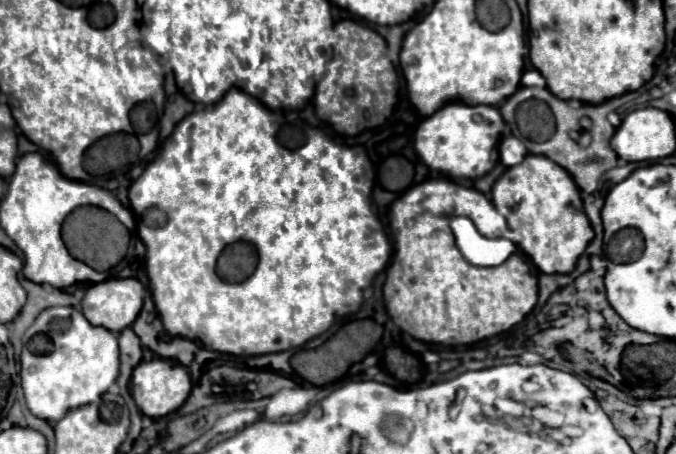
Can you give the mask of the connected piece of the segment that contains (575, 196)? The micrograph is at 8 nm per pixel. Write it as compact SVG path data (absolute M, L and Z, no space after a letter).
M528 154L522 164L508 168L492 188L492 204L508 222L512 232L510 240L516 242L544 274L572 272L580 254L594 238L572 176L546 156Z

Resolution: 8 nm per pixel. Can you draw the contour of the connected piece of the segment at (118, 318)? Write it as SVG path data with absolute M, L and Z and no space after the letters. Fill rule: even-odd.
M136 278L104 280L92 284L82 300L82 310L92 326L102 326L110 332L128 328L144 300L144 286Z

